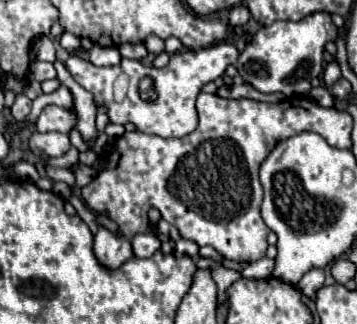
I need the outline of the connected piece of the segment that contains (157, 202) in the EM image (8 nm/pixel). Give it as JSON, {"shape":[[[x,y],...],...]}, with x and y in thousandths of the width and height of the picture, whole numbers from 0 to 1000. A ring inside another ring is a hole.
{"shape":[[[560,290],[549,309],[560,383],[515,426],[448,426],[403,407],[347,407],[325,426],[325,469],[336,475],[325,519],[297,519],[224,586],[241,636],[269,660],[297,660],[314,673],[336,716],[375,735],[392,716],[415,716],[415,648],[443,642],[454,673],[499,704],[504,728],[549,747],[555,759],[594,759],[639,802],[706,809],[745,790],[751,765],[751,698],[728,667],[734,574],[723,556],[728,506],[745,494],[751,469],[779,432],[818,426],[840,407],[891,407],[908,420],[908,333],[868,302],[807,302],[773,321],[745,321],[723,309],[633,309],[605,290]]]}

